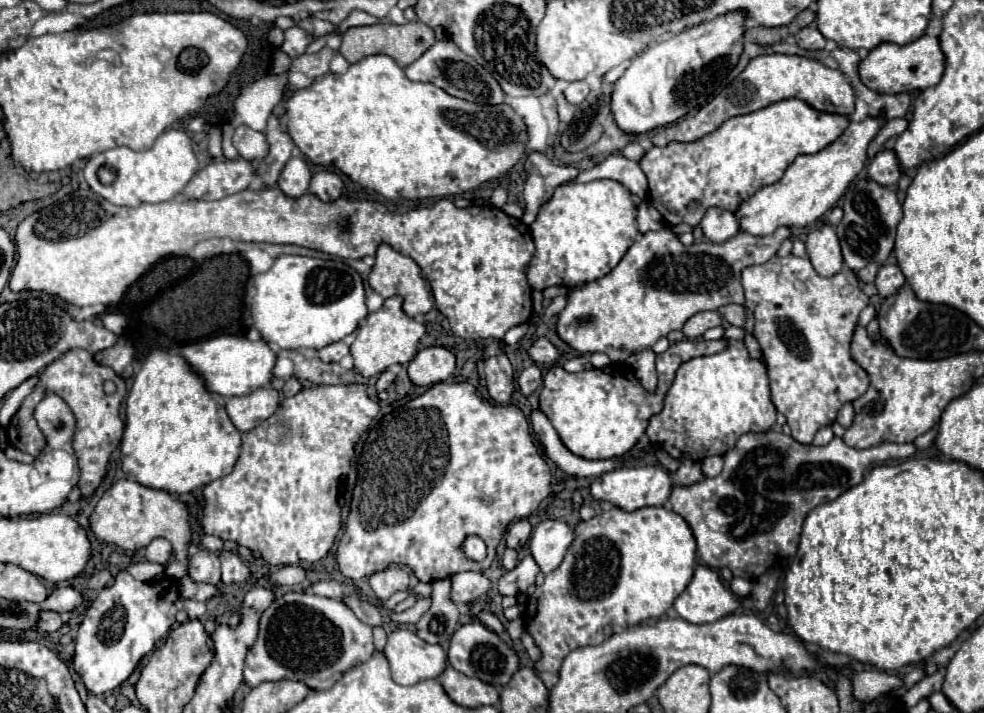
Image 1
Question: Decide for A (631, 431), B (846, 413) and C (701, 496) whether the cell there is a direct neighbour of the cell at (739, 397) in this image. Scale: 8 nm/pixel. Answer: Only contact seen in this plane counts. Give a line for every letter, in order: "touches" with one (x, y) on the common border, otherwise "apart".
A: touches (673, 380)
B: apart
C: touches (746, 433)

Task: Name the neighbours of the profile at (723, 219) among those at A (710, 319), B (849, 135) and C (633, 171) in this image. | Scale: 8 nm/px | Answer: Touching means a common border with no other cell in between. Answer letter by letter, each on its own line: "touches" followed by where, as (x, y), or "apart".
A: apart
B: touches (737, 221)
C: apart

